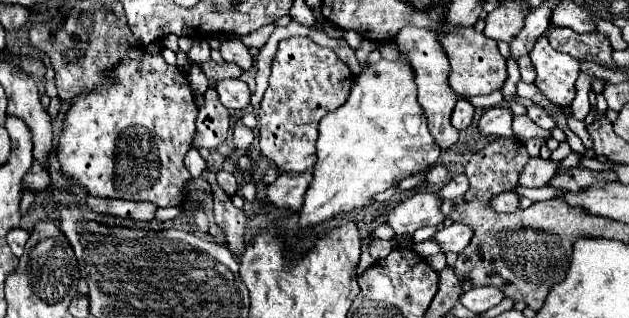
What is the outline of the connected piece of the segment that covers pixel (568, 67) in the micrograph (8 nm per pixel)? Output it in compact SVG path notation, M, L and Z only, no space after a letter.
M549 29L537 39L533 51L529 53L537 73L535 85L551 103L569 107L575 99L575 81L580 73L580 62L553 50L549 45L548 33Z

